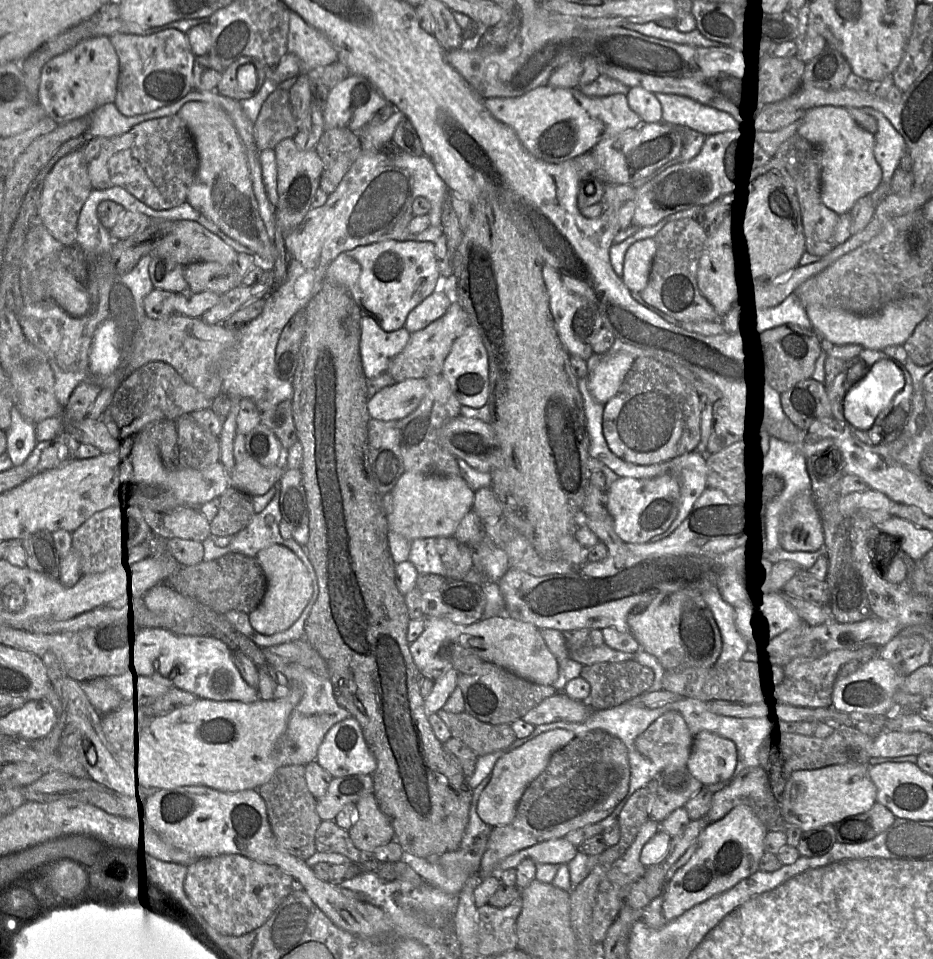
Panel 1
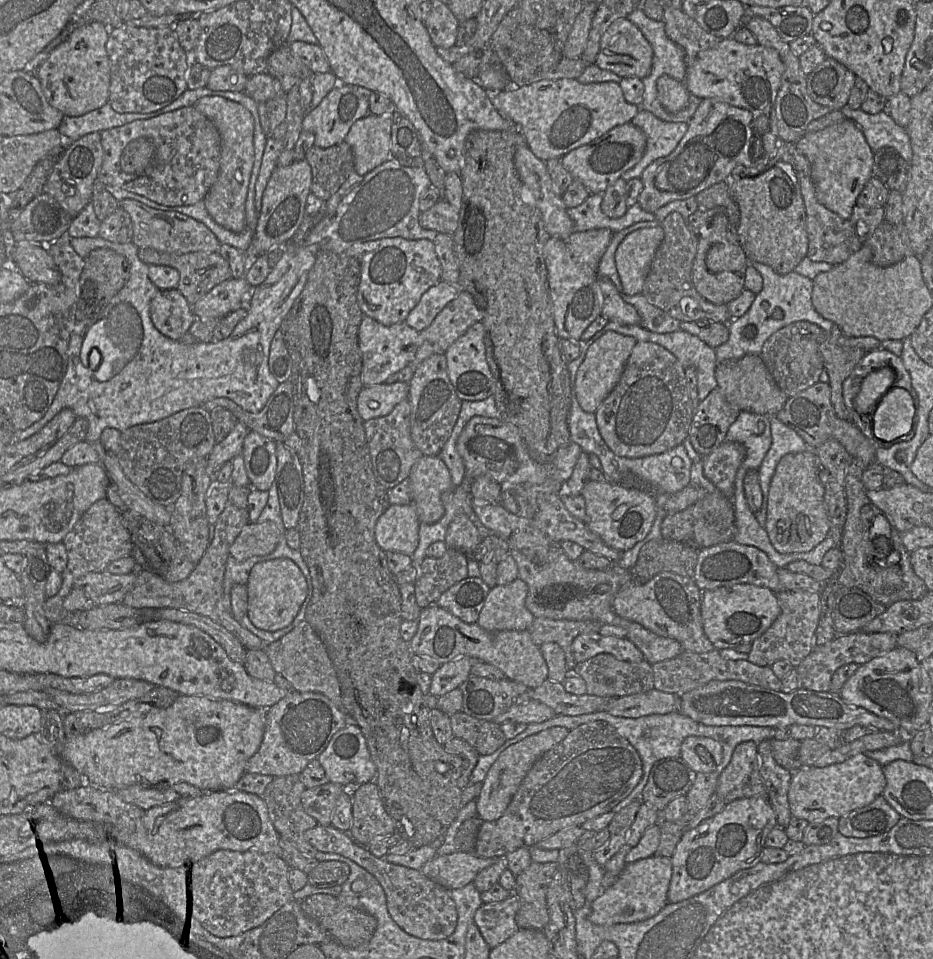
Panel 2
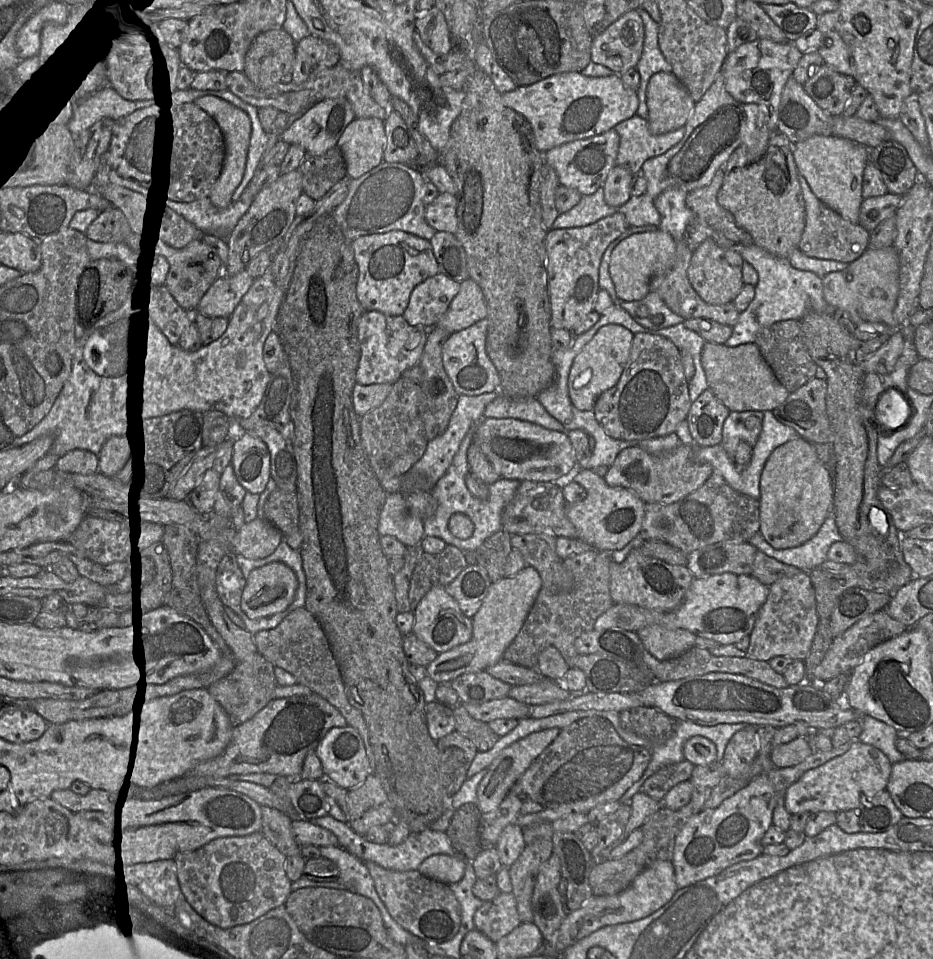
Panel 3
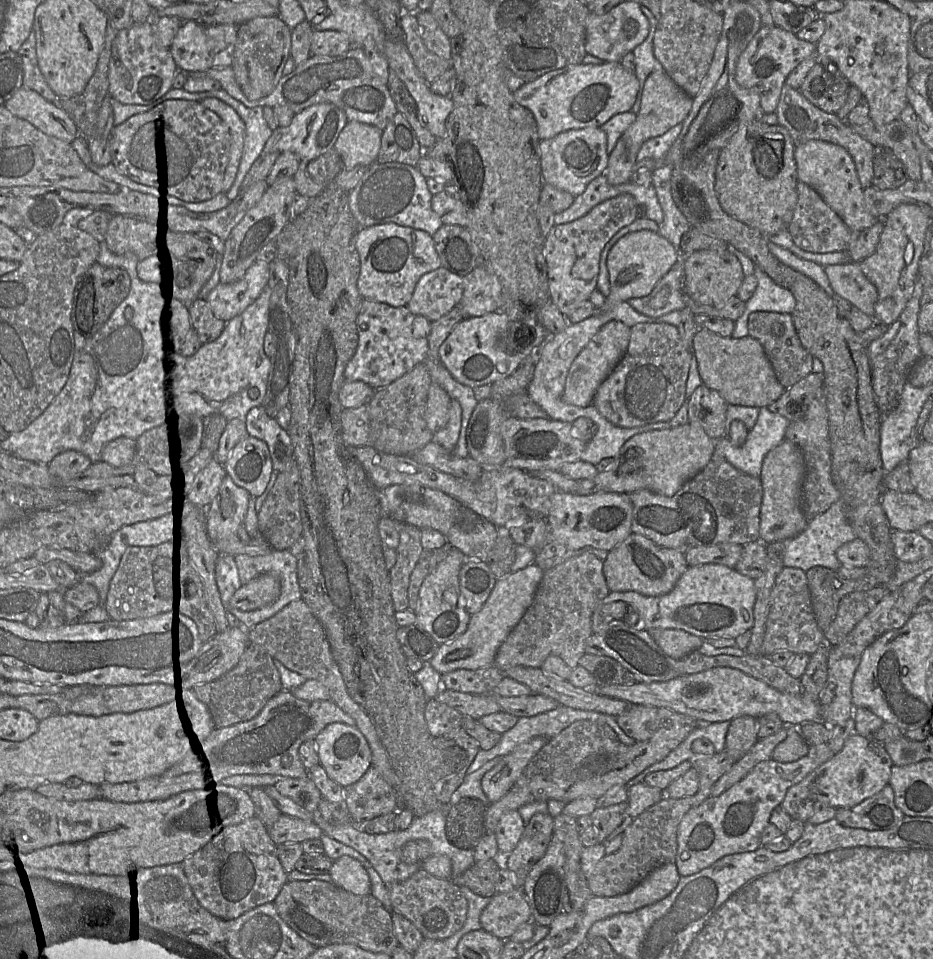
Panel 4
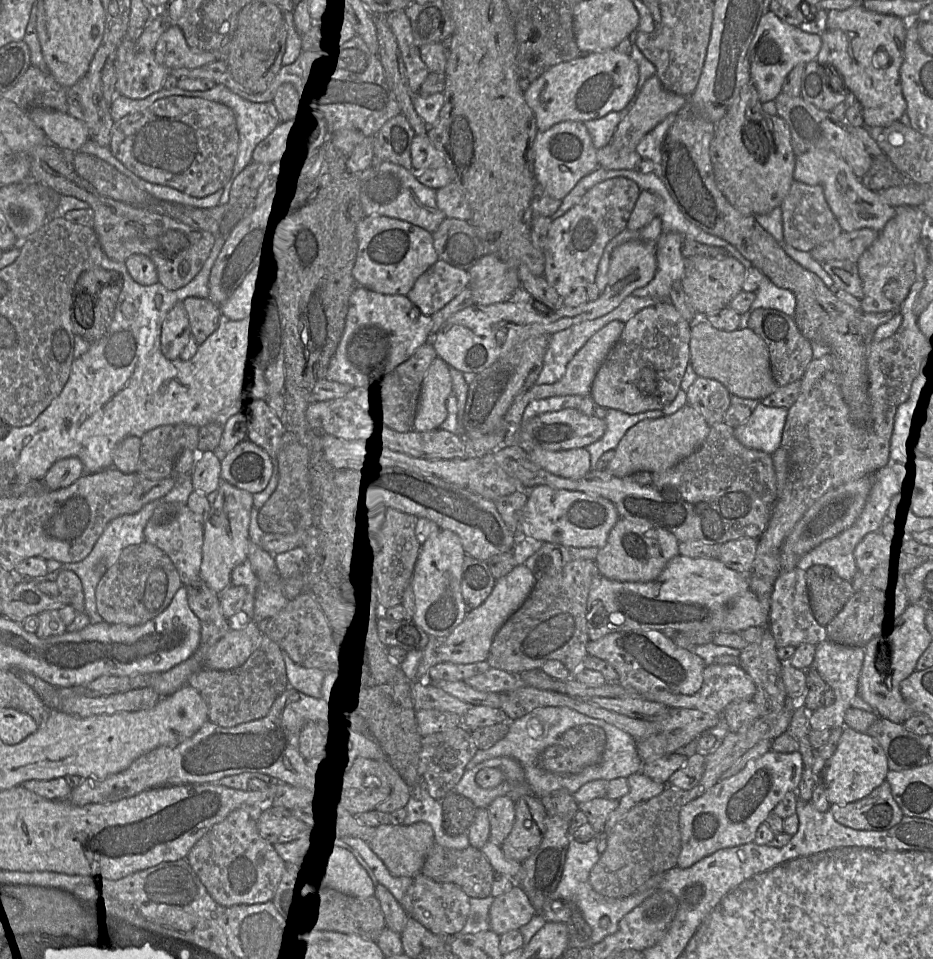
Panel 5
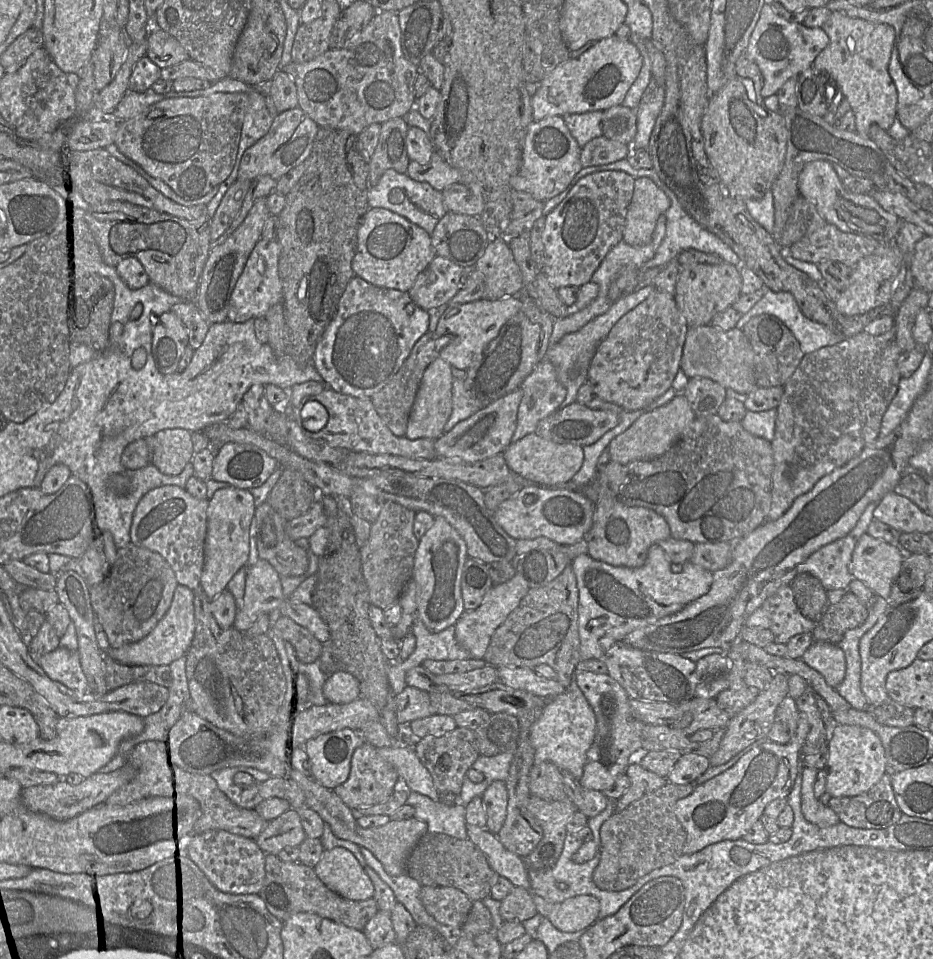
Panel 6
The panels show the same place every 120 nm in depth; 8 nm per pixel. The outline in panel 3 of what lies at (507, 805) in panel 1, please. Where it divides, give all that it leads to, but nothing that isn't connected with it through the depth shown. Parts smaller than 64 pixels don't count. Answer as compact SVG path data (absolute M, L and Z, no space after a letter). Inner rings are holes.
M549 728L533 732L506 747L491 763L477 789L477 806L482 814L496 810L514 783L522 776L537 758L559 735L560 729Z

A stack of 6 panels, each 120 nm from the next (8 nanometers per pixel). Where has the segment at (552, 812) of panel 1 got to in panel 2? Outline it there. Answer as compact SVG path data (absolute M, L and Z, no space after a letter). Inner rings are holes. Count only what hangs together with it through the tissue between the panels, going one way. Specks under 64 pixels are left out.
M604 721L581 724L570 730L563 741L534 763L499 819L481 823L475 854L484 858L504 858L518 848L533 847L560 830L581 826L588 820L612 811L632 792L642 775L640 755L611 725Z

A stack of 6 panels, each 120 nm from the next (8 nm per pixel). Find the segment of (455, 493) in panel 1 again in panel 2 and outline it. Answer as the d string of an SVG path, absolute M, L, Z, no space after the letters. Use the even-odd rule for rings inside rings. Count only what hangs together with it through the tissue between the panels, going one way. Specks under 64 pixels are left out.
M423 455L412 467L408 476L411 490L411 503L416 507L420 523L433 524L441 519L444 506L441 495L454 487L450 471L437 455Z

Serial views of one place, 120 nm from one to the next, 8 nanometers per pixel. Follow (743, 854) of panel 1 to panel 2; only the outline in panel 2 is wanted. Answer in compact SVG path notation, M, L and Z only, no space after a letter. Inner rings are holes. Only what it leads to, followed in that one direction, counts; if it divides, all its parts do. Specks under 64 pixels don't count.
M757 796L734 800L715 816L686 831L670 858L672 877L668 903L687 900L760 862L766 837L776 824L776 815L769 799Z

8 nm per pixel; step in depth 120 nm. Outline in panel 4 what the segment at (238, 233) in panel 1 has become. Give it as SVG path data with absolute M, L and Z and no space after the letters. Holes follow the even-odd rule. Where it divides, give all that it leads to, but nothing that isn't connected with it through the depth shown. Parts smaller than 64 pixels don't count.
M214 97L201 100L204 107L215 112L227 125L230 137L230 156L225 170L222 192L227 193L238 173L245 139L245 124L239 114L227 103Z

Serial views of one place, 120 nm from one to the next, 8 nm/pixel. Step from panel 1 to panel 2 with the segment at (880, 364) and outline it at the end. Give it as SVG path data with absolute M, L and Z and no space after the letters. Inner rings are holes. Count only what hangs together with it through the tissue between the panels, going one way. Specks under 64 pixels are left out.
M892 367L872 371L863 380L855 398L855 408L859 414L871 414L880 399L891 389L896 380Z

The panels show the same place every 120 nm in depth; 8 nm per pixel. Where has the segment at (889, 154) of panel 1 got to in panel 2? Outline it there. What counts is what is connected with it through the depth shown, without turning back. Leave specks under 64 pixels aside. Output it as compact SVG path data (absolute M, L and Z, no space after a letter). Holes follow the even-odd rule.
M846 104L840 111L860 127L872 151L891 147L906 162L911 163L913 150L908 132L899 126L886 110L873 115L860 108L851 109Z

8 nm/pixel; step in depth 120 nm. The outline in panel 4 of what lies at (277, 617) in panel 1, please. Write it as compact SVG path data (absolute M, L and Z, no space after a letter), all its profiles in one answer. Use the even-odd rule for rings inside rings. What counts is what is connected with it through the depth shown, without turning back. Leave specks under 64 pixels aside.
M263 573L242 585L232 596L230 607L252 611L275 602L281 593L279 578L272 573Z

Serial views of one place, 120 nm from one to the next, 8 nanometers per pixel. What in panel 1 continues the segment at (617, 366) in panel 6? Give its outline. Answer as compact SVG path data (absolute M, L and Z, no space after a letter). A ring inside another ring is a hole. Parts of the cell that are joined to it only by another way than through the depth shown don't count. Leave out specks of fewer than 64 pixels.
M649 356L637 357L617 394L604 406L603 434L610 450L637 465L662 463L695 451L700 442L700 401L675 370Z

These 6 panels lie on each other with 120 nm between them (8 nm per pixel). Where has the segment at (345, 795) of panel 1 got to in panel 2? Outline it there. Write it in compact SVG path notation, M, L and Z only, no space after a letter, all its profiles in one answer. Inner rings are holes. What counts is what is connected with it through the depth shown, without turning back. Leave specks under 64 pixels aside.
M330 781L315 788L306 788L301 796L305 812L319 825L331 825L336 801L344 789L342 785Z

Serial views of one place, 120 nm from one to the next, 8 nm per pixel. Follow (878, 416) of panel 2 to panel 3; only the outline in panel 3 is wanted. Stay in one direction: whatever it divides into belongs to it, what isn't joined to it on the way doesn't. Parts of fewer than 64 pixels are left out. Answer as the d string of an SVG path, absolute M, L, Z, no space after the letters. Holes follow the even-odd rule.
M885 390L877 400L873 415L878 433L892 433L904 428L911 418L911 410L909 400L900 390Z

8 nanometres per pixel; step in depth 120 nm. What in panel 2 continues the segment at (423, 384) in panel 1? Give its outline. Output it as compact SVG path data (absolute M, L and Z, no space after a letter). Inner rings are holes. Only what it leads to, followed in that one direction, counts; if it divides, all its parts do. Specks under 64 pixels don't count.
M394 382L364 386L358 395L358 412L364 421L383 417L408 397L409 383Z

